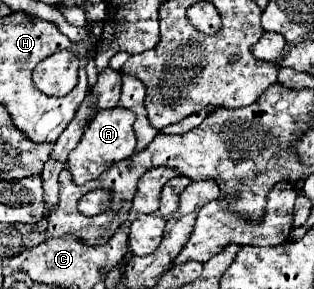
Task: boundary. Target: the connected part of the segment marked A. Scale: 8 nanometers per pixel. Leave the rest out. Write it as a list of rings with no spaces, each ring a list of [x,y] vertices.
[[[114,107],[114,109],[106,109],[106,111],[96,113],[96,117],[88,123],[86,133],[80,139],[78,147],[68,155],[68,169],[70,169],[76,185],[98,179],[114,163],[134,155],[134,149],[136,149],[136,135],[132,129],[134,119],[136,119],[136,115],[128,109],[122,109],[122,107]]]

